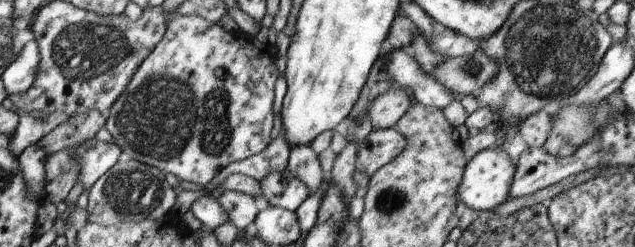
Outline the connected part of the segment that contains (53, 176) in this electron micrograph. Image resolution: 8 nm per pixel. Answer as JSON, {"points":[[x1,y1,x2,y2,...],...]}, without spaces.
{"points":[[62,149,44,158,43,193,47,202,53,204,63,201,69,189,77,180,77,159,73,159,71,151]]}

